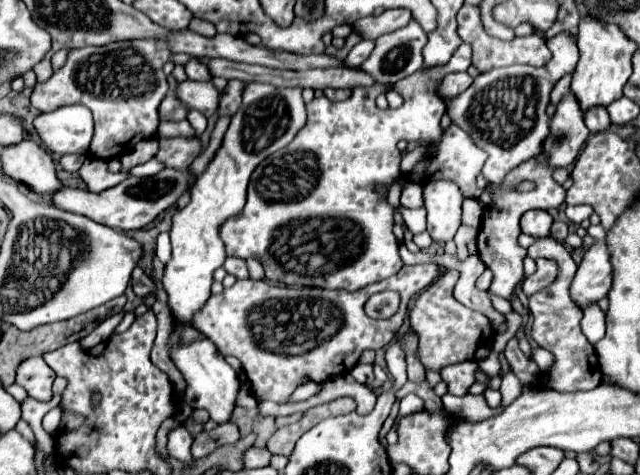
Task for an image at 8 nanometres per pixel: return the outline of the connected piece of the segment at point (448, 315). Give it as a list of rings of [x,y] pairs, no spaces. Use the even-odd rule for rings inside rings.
[[[453,269],[443,271],[443,275],[429,285],[415,301],[411,309],[411,327],[419,335],[419,361],[427,371],[441,371],[449,365],[463,361],[481,361],[491,353],[491,345],[495,341],[495,329],[491,321],[465,305],[461,305],[453,297],[453,288],[459,279],[459,272]]]

